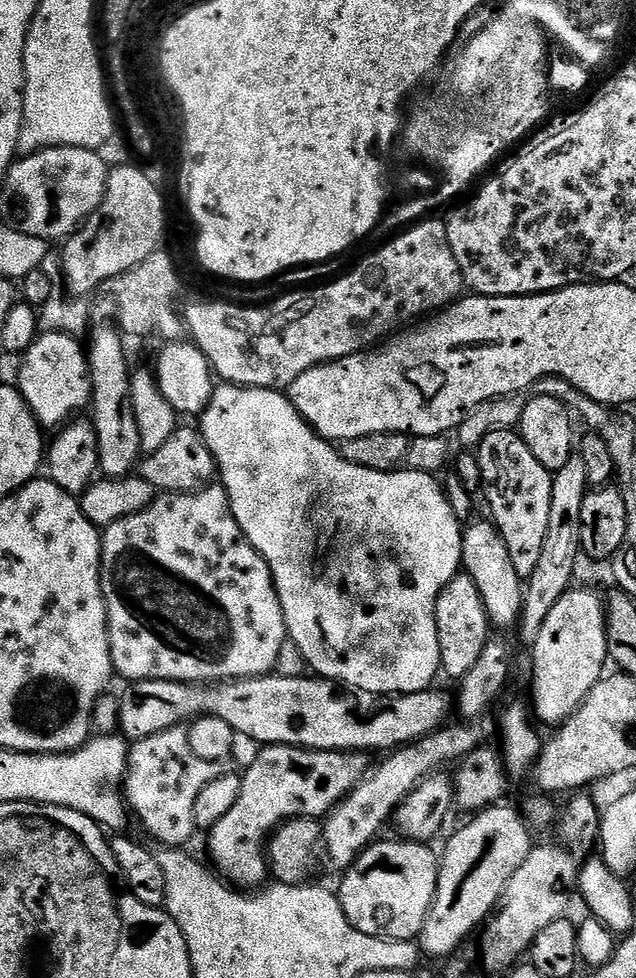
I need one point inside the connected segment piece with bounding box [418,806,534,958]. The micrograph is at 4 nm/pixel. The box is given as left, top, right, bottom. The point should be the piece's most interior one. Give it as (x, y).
(479, 859)

